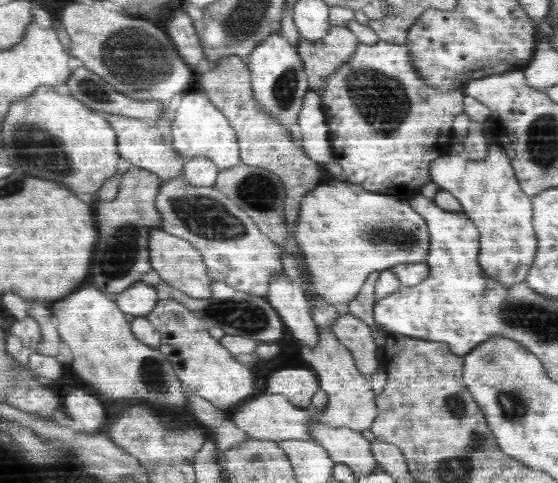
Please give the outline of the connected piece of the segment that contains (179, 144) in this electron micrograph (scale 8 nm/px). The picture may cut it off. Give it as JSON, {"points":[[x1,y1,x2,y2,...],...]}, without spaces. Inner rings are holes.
{"points":[[189,91,177,104,175,122,169,127,168,138,172,142,172,147,183,158,205,156,211,158,220,170,229,169,241,163,237,131,229,123,229,119,204,92]]}

